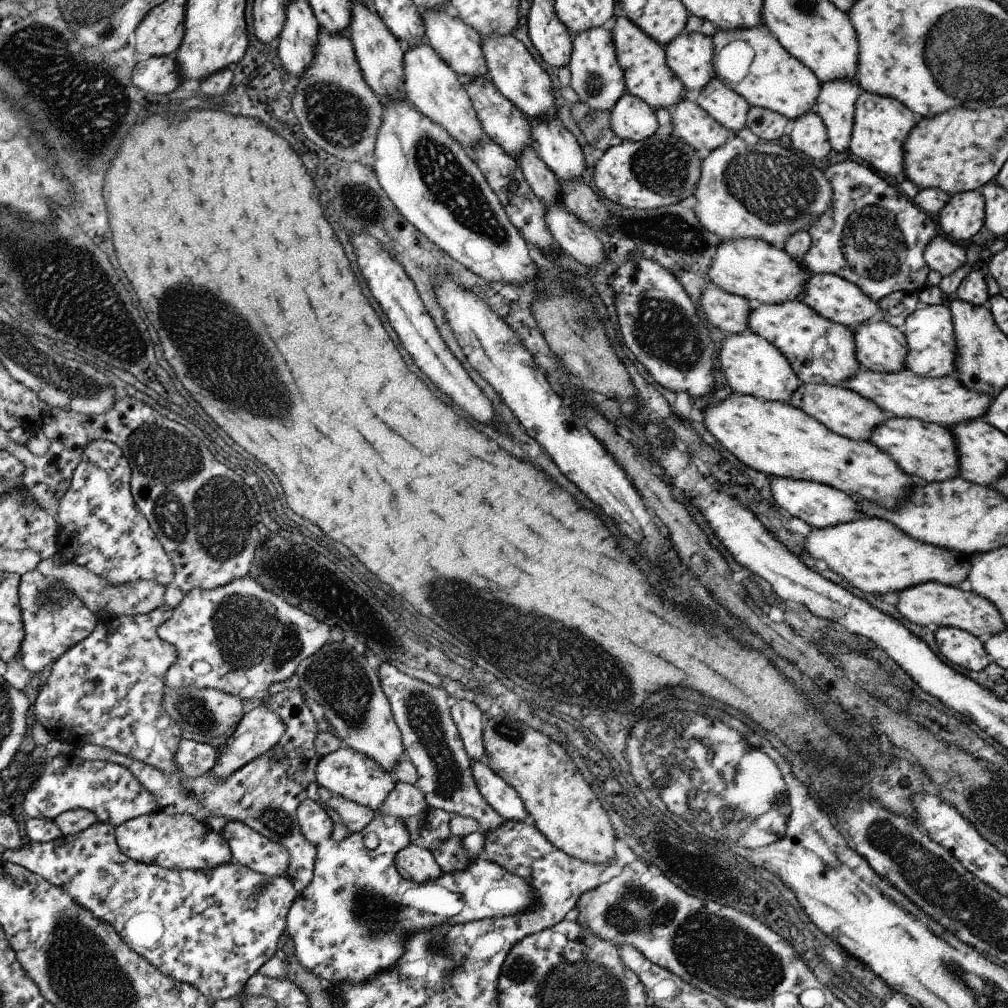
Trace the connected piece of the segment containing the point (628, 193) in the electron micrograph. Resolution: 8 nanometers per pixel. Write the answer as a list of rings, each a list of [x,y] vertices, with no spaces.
[[[652,134],[646,140],[624,140],[608,148],[596,162],[594,184],[602,196],[624,208],[652,210],[678,204],[694,196],[700,180],[702,159],[682,138],[672,134]]]

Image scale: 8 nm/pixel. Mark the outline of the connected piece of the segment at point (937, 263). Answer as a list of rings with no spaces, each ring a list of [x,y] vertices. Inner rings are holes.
[[[938,232],[924,248],[924,260],[931,270],[948,276],[966,264],[966,246],[949,240]]]

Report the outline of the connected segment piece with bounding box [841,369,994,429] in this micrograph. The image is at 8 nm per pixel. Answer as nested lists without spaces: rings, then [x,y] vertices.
[[[862,369],[852,378],[848,378],[841,386],[850,388],[850,390],[858,392],[860,396],[872,400],[889,417],[918,419],[949,429],[954,429],[962,422],[983,418],[994,399],[990,394],[968,390],[955,375],[947,377],[918,376],[908,369],[891,373]]]

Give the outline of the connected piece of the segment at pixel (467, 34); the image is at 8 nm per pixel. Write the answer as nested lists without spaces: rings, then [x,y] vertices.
[[[426,10],[421,15],[424,22],[426,32],[426,41],[434,48],[434,52],[444,59],[444,62],[456,72],[456,74],[463,80],[470,80],[476,76],[488,78],[488,70],[484,54],[482,52],[482,39],[476,30],[472,30],[468,24],[464,24],[460,18],[457,17],[454,11],[448,10],[440,12],[440,10]]]

